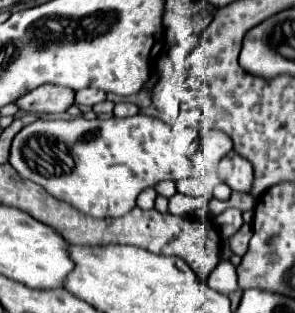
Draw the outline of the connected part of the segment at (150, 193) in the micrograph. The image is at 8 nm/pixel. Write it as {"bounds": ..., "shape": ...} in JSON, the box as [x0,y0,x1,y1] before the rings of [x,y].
{"bounds":[137,187,157,209],"shape":[[[147,187],[147,191],[139,193],[139,197],[137,197],[137,205],[143,207],[143,209],[151,209],[155,197],[157,197],[157,191],[155,191],[153,187]]]}

